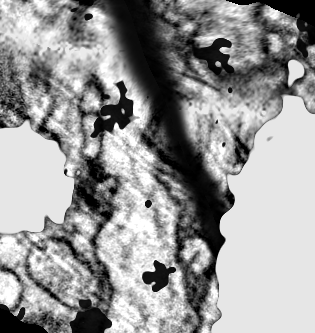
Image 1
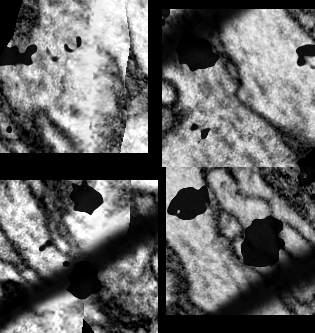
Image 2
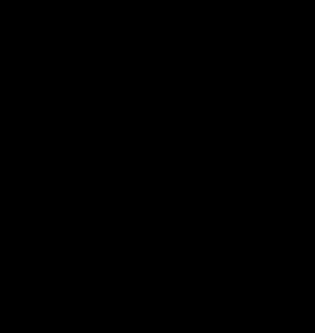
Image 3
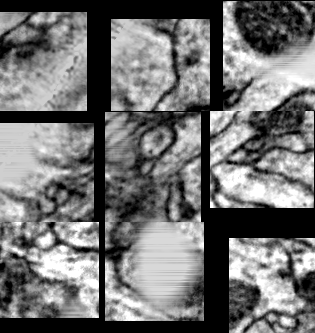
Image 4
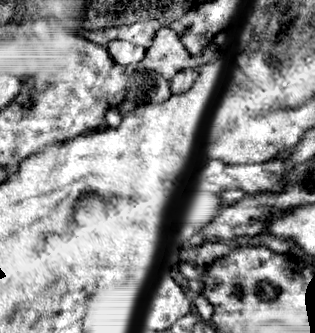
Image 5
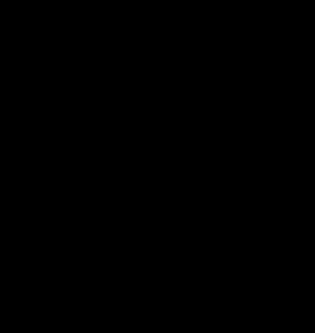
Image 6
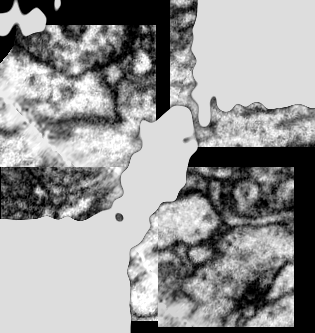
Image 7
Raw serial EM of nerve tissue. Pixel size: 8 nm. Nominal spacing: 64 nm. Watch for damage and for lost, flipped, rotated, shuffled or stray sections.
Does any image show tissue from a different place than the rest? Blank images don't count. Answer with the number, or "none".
4

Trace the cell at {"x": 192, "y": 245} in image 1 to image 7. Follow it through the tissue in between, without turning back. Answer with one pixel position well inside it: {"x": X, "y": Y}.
{"x": 246, "y": 193}

